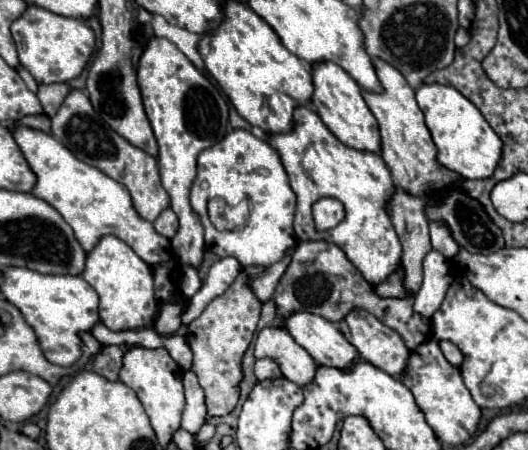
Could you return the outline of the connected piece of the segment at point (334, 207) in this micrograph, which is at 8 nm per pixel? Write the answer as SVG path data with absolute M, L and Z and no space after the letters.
M320 199L312 207L312 215L315 222L315 228L318 231L327 231L335 225L339 225L345 217L343 205L337 199Z

